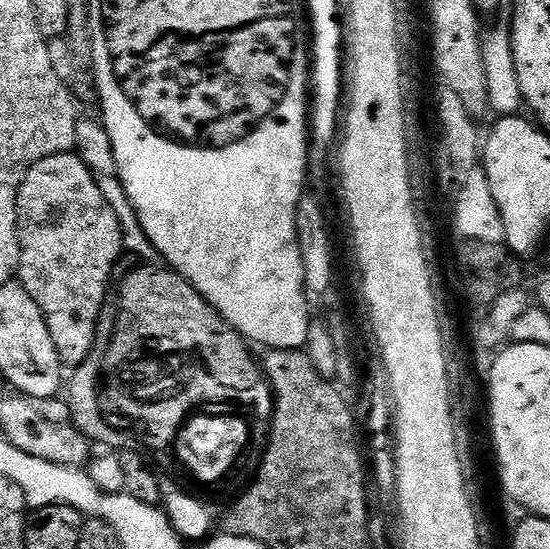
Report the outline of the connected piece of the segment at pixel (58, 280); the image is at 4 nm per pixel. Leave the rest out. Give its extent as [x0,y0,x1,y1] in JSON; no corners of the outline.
[16,152,125,368]

